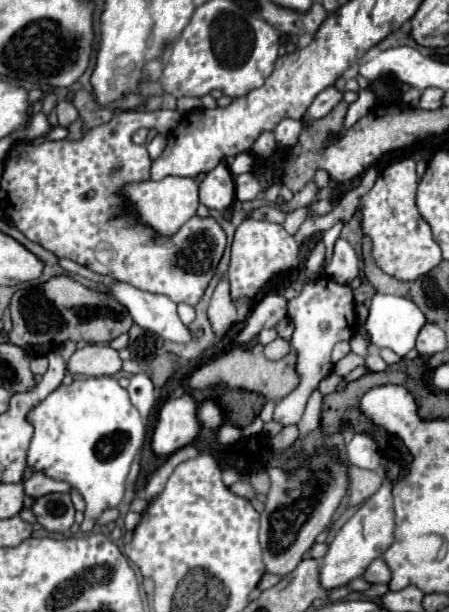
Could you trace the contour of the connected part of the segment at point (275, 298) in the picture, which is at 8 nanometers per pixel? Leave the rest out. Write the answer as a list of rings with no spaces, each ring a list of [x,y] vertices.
[[[271,290],[267,292],[251,310],[251,316],[245,324],[245,328],[239,332],[237,342],[249,344],[253,336],[257,336],[263,328],[275,328],[275,324],[287,314],[287,298],[283,292]]]

